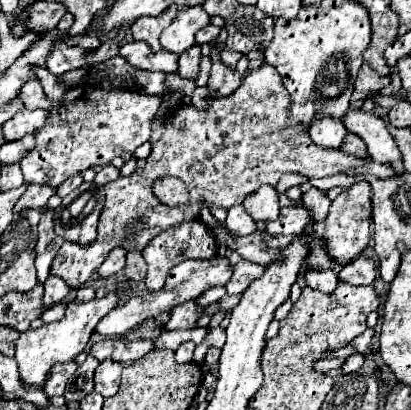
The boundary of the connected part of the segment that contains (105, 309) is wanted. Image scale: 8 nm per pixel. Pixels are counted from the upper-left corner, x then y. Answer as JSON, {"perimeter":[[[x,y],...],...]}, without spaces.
{"perimeter":[[[120,290],[108,292],[104,298],[94,298],[90,302],[70,302],[66,306],[66,314],[62,320],[54,322],[54,324],[44,324],[38,330],[26,330],[20,334],[18,342],[16,342],[16,360],[20,366],[20,378],[24,380],[26,386],[44,386],[48,372],[54,364],[58,362],[70,362],[74,360],[84,346],[90,340],[90,334],[94,332],[96,324],[120,302]]]}

